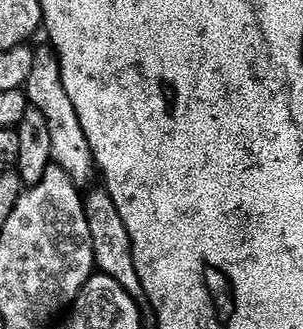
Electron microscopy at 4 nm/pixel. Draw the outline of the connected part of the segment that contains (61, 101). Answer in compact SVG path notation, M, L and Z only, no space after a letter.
M48 45L39 46L33 52L31 61L31 77L27 77L23 88L32 107L43 113L43 121L47 121L47 133L51 133L51 157L53 163L79 189L90 186L93 175L95 179L95 164L93 150L83 133L83 125L79 125L79 113L75 113L75 105L71 105L71 97L67 97L67 89L63 89L63 73L57 60L57 53Z

